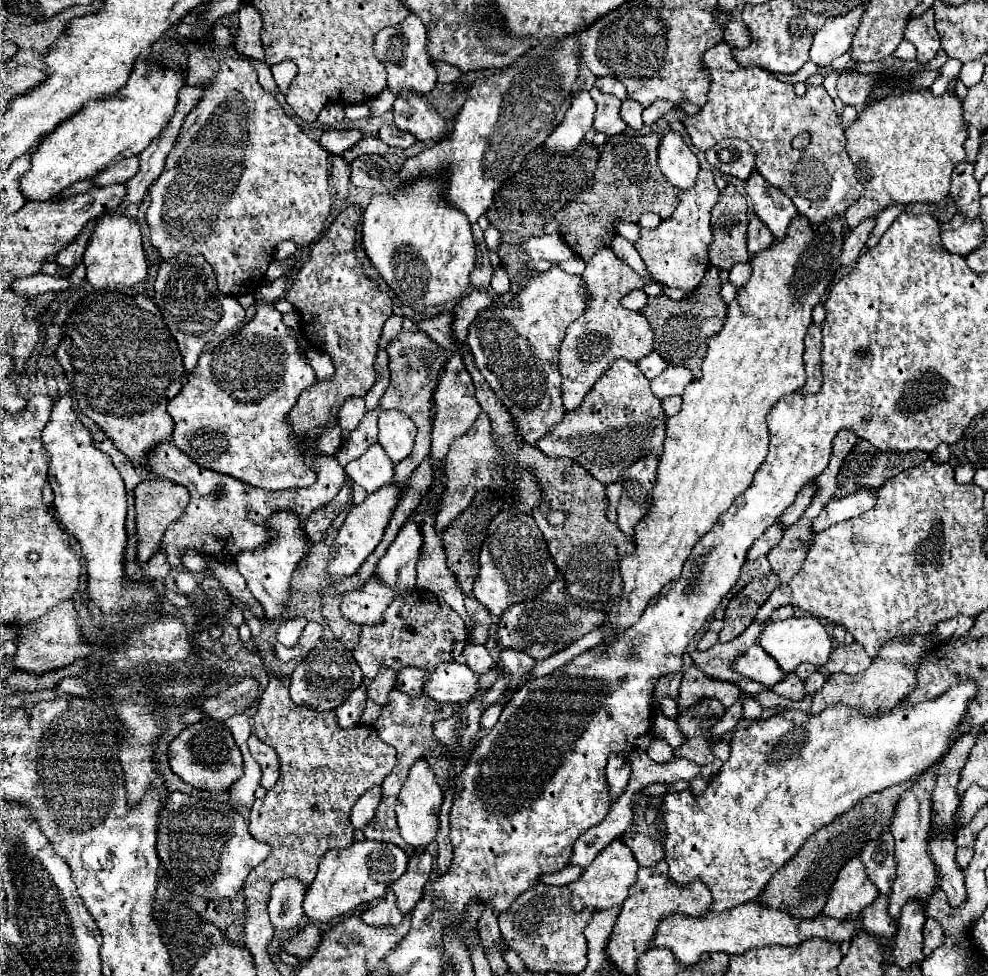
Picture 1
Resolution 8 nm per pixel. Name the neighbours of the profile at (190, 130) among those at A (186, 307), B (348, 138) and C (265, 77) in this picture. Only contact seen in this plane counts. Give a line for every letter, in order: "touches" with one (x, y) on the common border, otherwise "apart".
A: touches (208, 264)
B: touches (322, 147)
C: touches (259, 82)

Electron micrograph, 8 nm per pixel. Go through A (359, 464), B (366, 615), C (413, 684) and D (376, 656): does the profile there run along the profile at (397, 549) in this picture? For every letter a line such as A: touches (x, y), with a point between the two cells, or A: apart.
A: apart
B: touches (386, 585)
C: apart
D: touches (408, 594)

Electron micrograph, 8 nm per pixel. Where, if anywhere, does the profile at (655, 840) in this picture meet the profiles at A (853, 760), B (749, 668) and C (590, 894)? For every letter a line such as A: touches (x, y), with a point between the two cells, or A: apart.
A: touches (664, 845)
B: apart
C: touches (630, 850)

